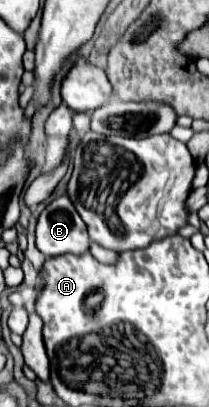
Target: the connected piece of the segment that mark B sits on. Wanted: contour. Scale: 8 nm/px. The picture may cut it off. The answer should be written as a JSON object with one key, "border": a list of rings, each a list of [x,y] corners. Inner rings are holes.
{"border":[[[67,196],[53,200],[37,222],[37,248],[47,256],[89,252],[85,222]]]}

